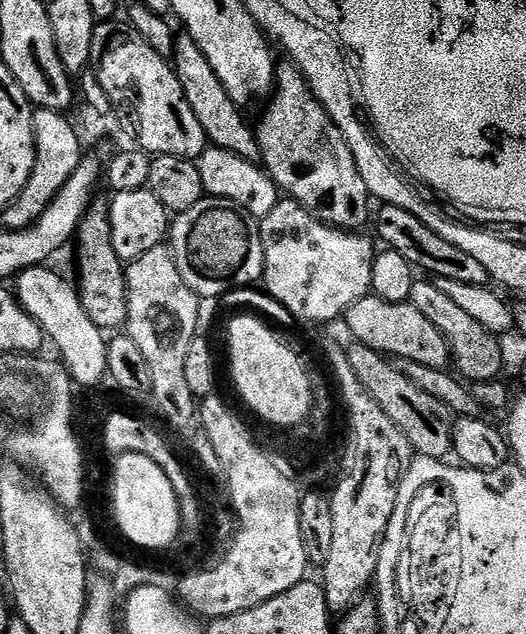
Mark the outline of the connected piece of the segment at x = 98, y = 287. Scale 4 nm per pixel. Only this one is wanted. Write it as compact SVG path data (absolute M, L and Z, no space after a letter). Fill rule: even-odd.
M93 200L75 235L75 240L80 241L80 306L84 308L86 315L90 315L92 322L105 331L116 329L119 325L121 328L128 319L126 265L114 251L108 206L107 200Z

